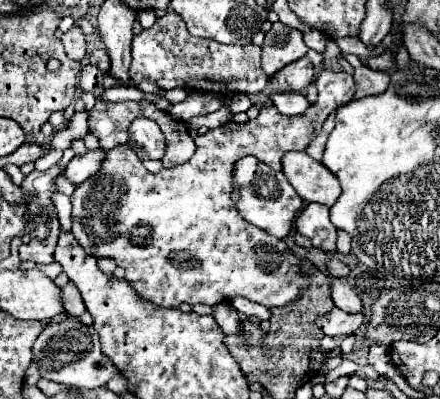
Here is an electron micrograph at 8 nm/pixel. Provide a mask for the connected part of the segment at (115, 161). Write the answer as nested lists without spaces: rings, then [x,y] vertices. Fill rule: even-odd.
[[[326,69],[318,75],[318,101],[306,113],[288,117],[282,115],[276,105],[268,105],[260,109],[260,115],[254,121],[230,121],[218,129],[208,129],[208,133],[196,137],[196,153],[190,161],[170,169],[162,169],[156,175],[146,171],[134,147],[144,149],[148,153],[148,159],[162,159],[166,151],[166,141],[162,137],[164,133],[160,131],[158,123],[146,117],[134,119],[128,127],[130,141],[108,151],[108,159],[104,161],[100,175],[94,175],[92,179],[88,179],[88,183],[82,183],[72,193],[72,233],[88,253],[96,257],[114,257],[116,263],[126,269],[124,277],[134,285],[134,289],[158,307],[178,307],[180,303],[218,305],[232,301],[234,297],[246,297],[270,309],[284,307],[308,289],[310,275],[300,271],[302,257],[292,253],[282,239],[264,233],[256,225],[250,225],[234,209],[230,199],[232,167],[236,159],[254,155],[272,169],[280,171],[282,155],[286,151],[304,151],[320,131],[328,113],[352,101],[352,97],[352,75],[346,71],[336,73]]]

